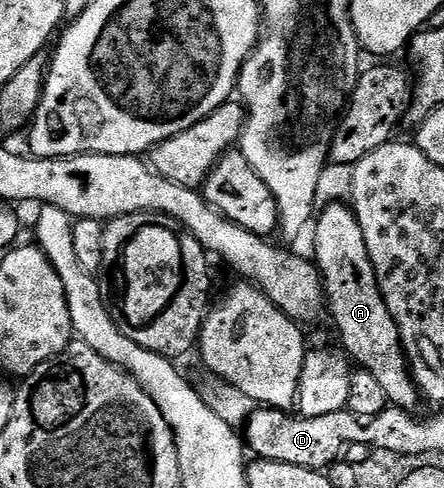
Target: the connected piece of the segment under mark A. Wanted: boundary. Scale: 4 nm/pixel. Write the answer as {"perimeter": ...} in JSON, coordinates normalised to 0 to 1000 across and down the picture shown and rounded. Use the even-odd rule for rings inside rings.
{"perimeter":[[[779,414],[732,420],[714,436],[705,467],[703,533],[725,578],[732,637],[739,648],[743,639],[752,672],[770,695],[768,719],[804,752],[829,758],[829,766],[856,783],[856,799],[865,799],[872,822],[885,834],[932,840],[946,822],[941,791],[923,768],[901,680],[860,609],[847,553],[829,529],[820,471],[811,471],[795,424]]]}

